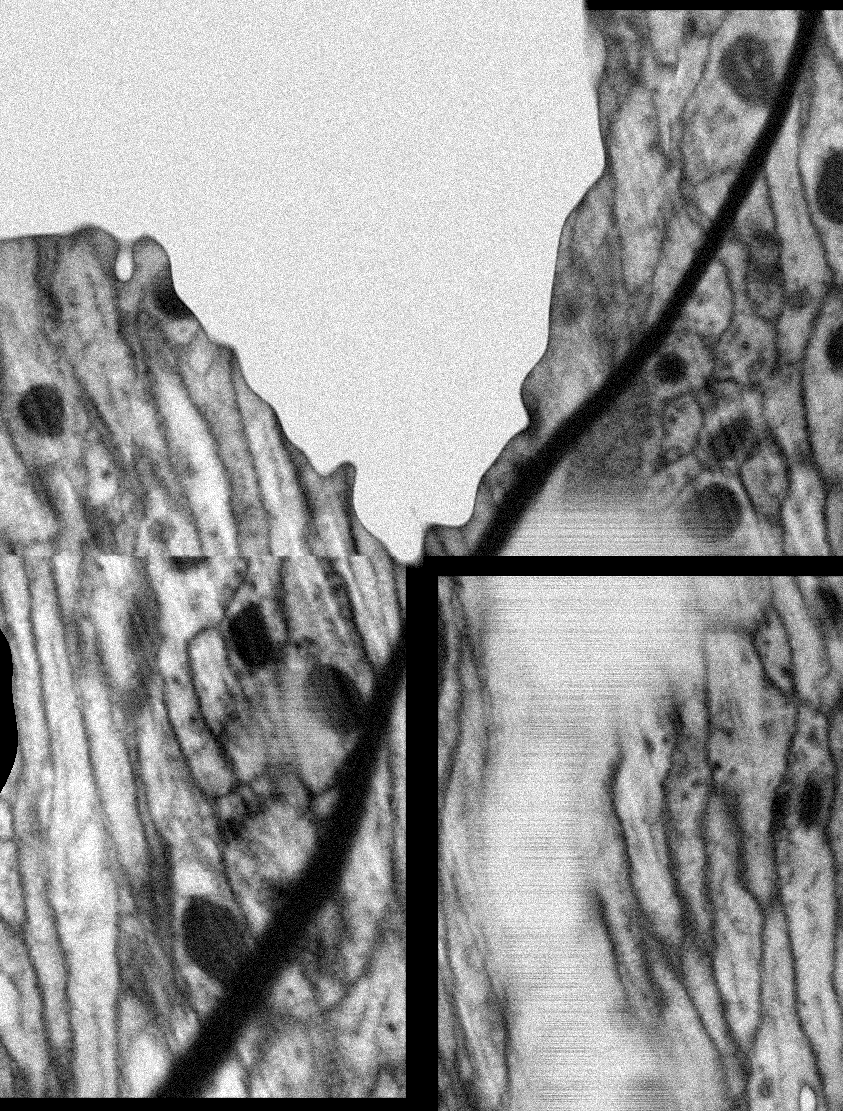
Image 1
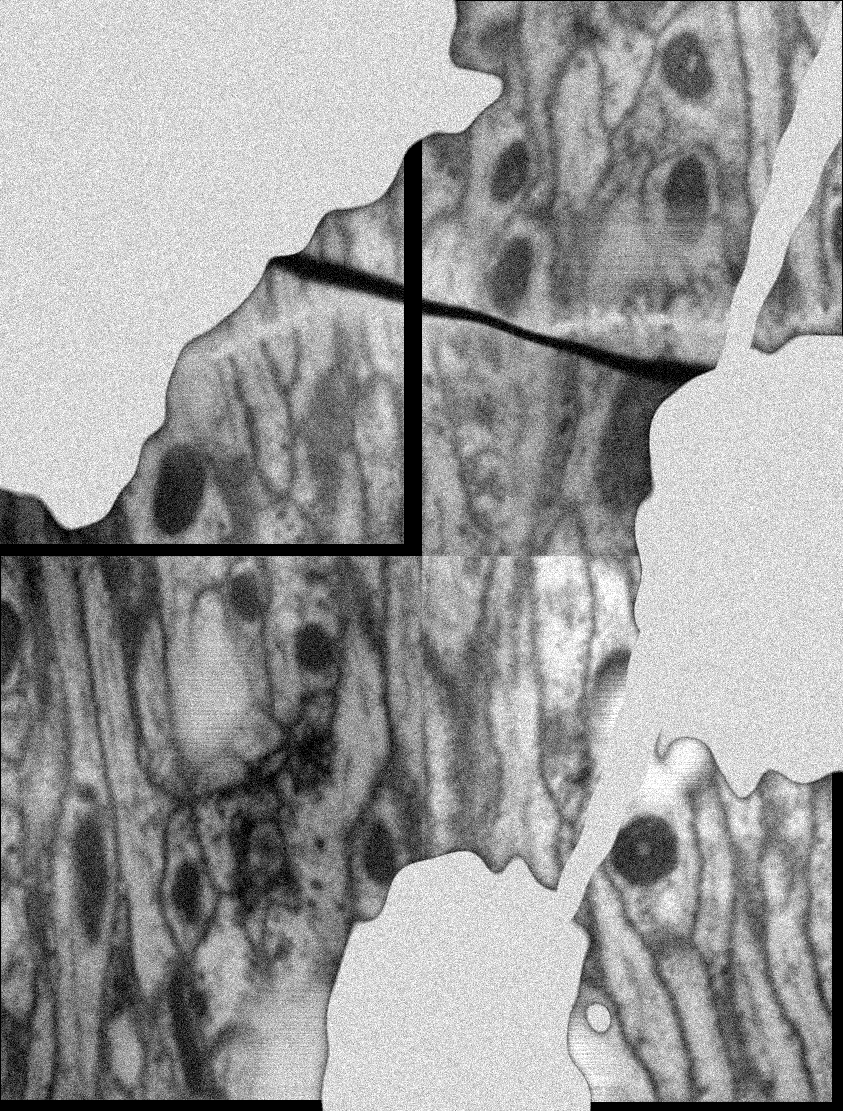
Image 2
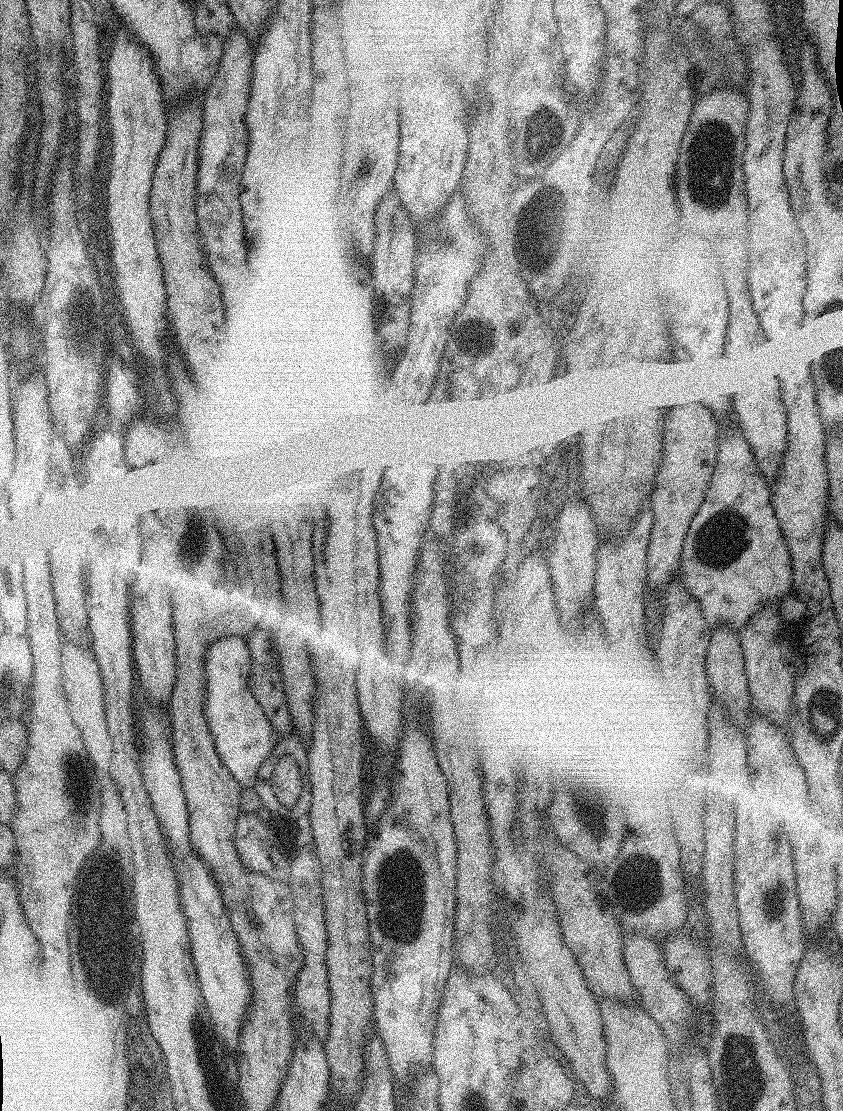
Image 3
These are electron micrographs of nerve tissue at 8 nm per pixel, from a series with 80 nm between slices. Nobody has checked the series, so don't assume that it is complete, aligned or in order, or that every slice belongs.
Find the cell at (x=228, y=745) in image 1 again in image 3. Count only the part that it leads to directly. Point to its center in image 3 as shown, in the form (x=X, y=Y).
(x=244, y=737)

